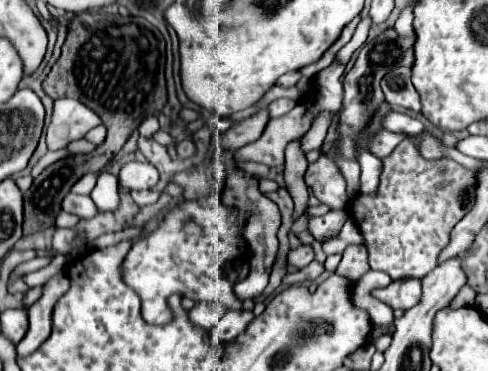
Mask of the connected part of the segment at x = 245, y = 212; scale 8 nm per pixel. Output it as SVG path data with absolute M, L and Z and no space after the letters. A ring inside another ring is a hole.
M240 169L228 171L222 201L226 205L236 205L240 209L240 215L244 219L244 237L246 237L248 247L250 247L250 257L248 257L250 271L248 271L246 279L242 279L242 281L238 281L234 285L234 293L236 293L236 297L240 301L256 299L264 291L264 287L268 285L272 263L274 263L276 251L278 251L278 237L276 237L278 227L280 227L278 205L274 201L270 201L264 193L260 193L258 183L256 183L256 179L252 175L248 175L246 171L240 171Z

